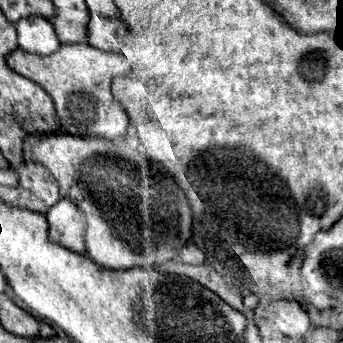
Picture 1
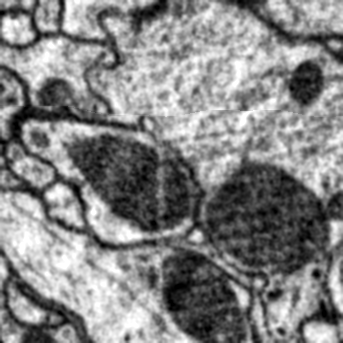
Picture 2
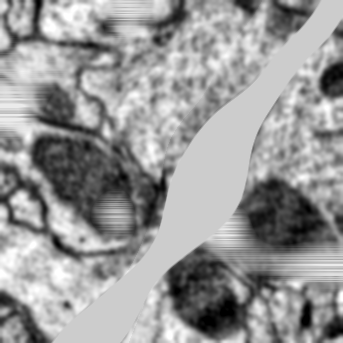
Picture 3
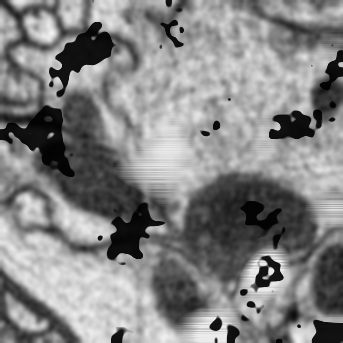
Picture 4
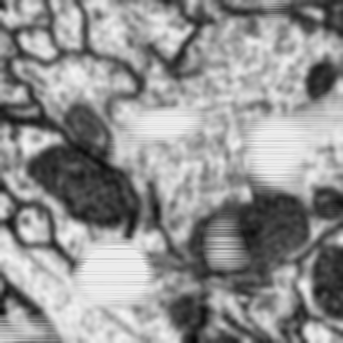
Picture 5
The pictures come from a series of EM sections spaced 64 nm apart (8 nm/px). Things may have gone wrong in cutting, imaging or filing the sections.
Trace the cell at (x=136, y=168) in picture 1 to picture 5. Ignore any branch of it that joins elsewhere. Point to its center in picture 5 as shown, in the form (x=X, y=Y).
(x=91, y=210)

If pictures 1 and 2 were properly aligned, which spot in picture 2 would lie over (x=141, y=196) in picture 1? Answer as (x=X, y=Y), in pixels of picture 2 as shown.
(x=157, y=180)

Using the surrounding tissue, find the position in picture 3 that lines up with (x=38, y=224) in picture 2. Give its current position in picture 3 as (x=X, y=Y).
(x=2, y=225)

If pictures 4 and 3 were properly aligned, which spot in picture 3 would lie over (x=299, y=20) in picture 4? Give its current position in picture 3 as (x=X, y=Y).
(x=291, y=1)

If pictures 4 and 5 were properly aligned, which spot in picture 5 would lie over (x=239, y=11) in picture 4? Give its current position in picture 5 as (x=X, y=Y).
(x=241, y=18)

